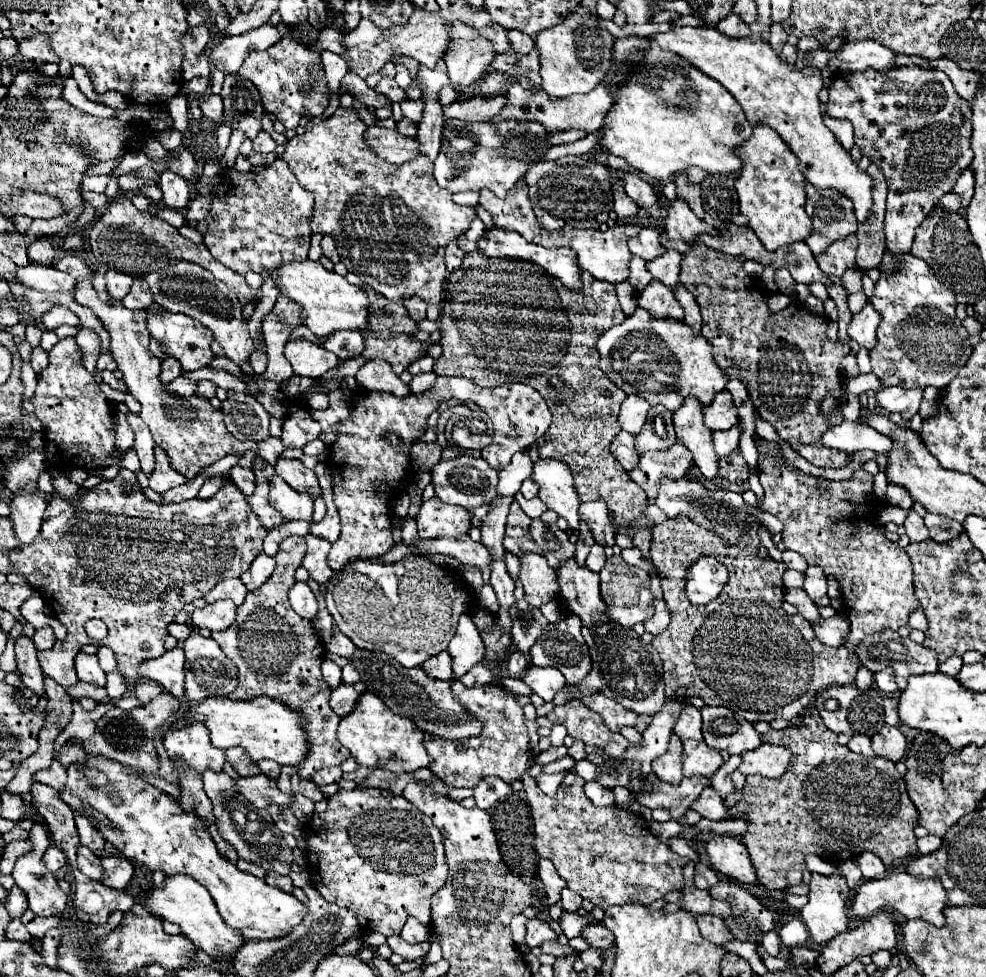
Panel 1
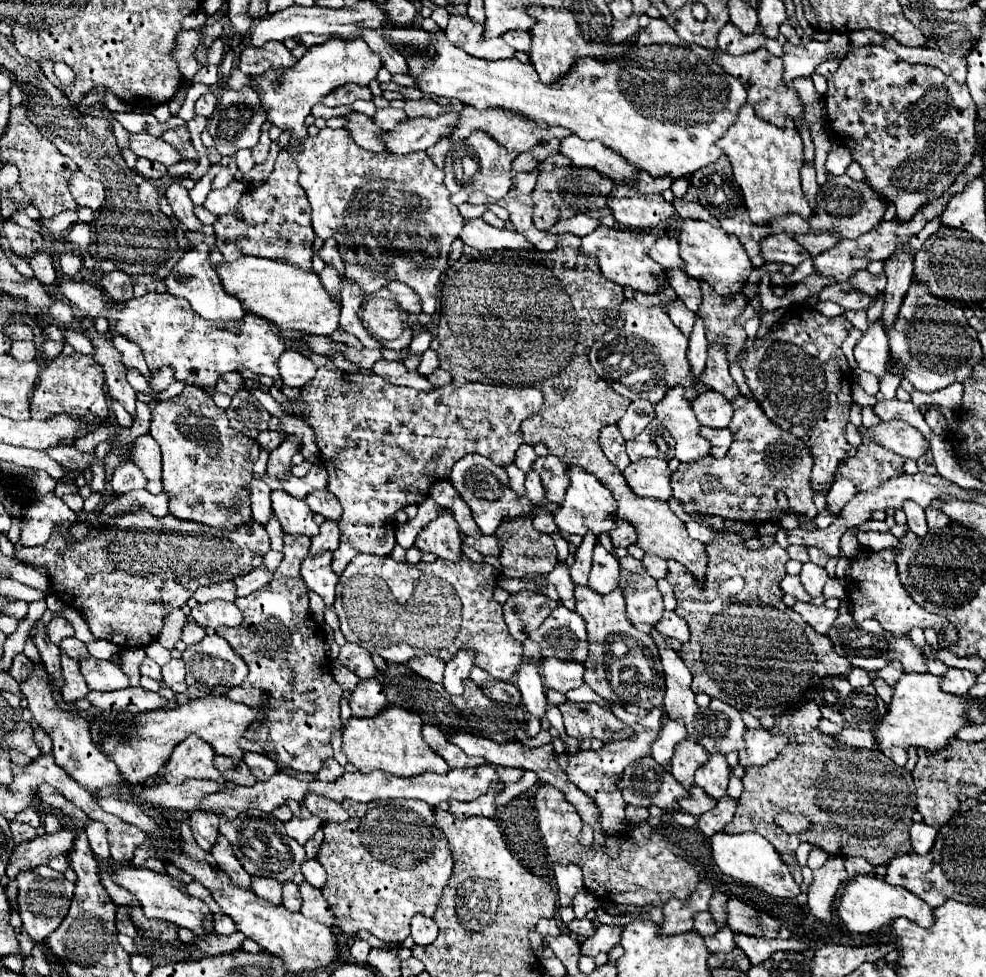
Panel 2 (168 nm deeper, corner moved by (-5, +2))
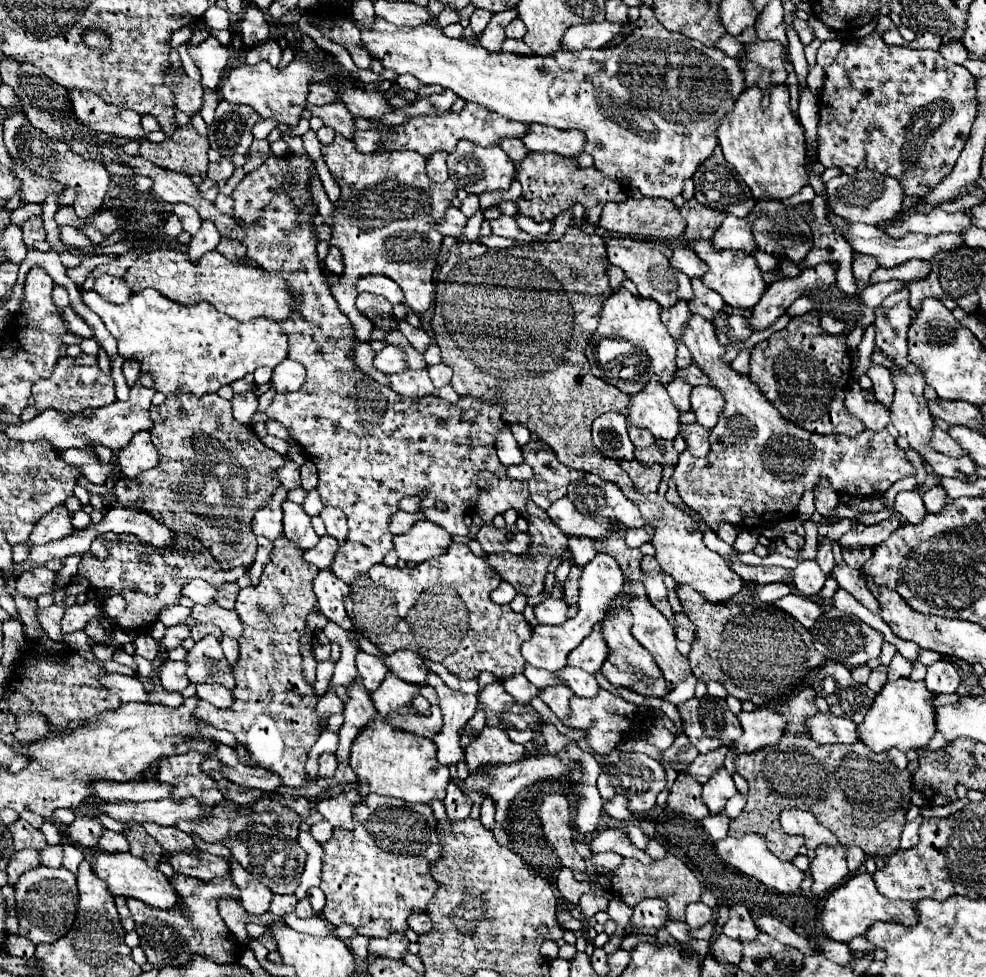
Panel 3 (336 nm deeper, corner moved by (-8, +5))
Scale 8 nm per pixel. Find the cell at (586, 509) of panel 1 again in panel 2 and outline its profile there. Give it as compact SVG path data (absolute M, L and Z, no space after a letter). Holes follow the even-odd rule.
M617 521L617 527L609 531L609 537L611 537L613 547L629 547L637 541L637 531L635 527L629 527L629 523Z

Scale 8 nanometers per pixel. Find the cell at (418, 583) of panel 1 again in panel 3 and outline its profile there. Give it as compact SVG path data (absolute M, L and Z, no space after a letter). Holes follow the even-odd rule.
M452 542L452 544L448 546L448 552L444 552L444 556L436 556L436 558L426 560L426 562L414 566L414 568L396 568L396 566L376 564L376 566L370 568L364 576L360 576L360 578L356 578L356 580L352 582L352 586L350 586L350 596L344 600L344 604L346 604L348 616L350 616L350 620L352 620L352 630L354 630L356 634L362 634L362 636L366 636L368 640L372 640L384 654L392 654L392 652L396 652L396 650L412 650L412 652L416 652L416 654L420 654L420 656L424 656L424 658L430 658L430 660L434 660L434 662L444 664L450 672L454 672L454 674L456 674L458 678L462 678L462 680L478 678L480 672L492 672L496 678L508 680L510 676L522 674L522 670L524 670L526 660L524 660L522 654L520 654L520 644L532 636L532 626L526 622L526 618L524 618L522 614L516 614L510 606L498 606L498 604L494 604L494 602L490 600L490 592L492 592L498 584L500 584L500 576L498 576L496 572L492 572L492 568L486 564L484 558L474 556L466 544L456 544L456 542Z

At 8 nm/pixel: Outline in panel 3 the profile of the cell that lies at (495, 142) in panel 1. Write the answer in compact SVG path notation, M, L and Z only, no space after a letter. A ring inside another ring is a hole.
M462 140L452 154L448 154L448 170L454 184L468 194L482 194L486 190L508 190L516 178L516 166L500 146L478 146Z

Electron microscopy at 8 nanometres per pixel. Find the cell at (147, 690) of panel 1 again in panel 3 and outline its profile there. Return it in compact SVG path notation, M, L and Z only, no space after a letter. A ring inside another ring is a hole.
M140 634L140 636L136 636L134 644L136 644L136 654L144 656L146 660L152 662L152 660L158 656L158 642L156 642L152 636Z

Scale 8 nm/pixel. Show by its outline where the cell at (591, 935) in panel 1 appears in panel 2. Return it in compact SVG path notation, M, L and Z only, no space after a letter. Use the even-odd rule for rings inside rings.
M573 919L567 925L569 931L573 931L575 935L583 935L583 937L593 937L595 935L595 925L589 919Z

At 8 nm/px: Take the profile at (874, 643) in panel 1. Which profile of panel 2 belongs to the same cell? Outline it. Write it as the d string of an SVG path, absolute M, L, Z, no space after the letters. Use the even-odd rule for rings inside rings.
M841 605L837 623L829 631L829 639L835 643L835 651L839 655L845 655L853 667L859 667L859 669L865 669L869 673L875 673L875 671L883 669L889 661L901 661L905 673L913 673L913 671L927 673L927 663L925 663L927 655L923 653L923 649L913 645L913 641L907 635L895 637L891 631L885 631L881 627L881 623L877 623L873 619L863 621L863 623L855 623L855 621L847 621L847 619L851 619L851 615L849 615L847 607Z

